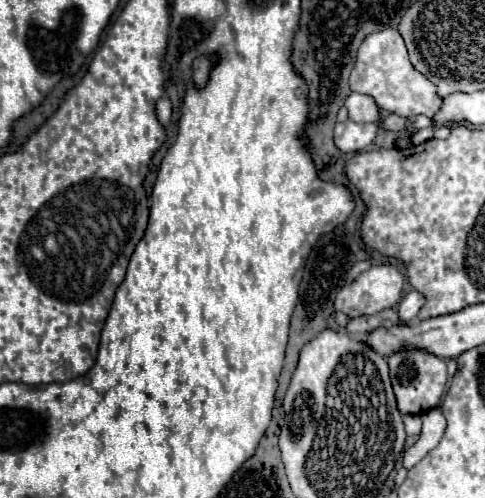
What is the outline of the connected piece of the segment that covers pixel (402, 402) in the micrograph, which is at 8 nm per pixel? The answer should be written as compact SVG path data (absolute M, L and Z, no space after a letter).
M403 350L387 358L391 368L391 382L397 396L397 408L401 414L423 414L435 408L445 392L447 366L443 358L437 358L423 350Z

